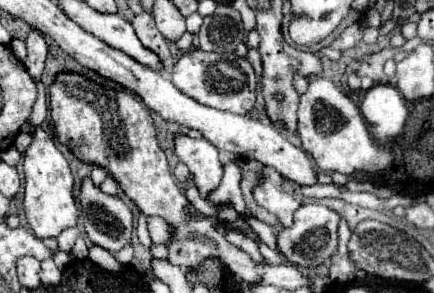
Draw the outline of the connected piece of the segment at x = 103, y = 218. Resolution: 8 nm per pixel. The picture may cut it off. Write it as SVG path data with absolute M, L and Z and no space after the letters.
M85 178L81 182L81 192L79 192L79 202L81 202L81 216L83 216L83 226L85 232L89 236L89 240L105 250L109 250L111 254L119 252L121 246L131 242L131 230L133 230L133 216L131 210L127 208L127 204L117 198L117 196L109 196L105 192L101 192L99 186L93 184L91 178Z

